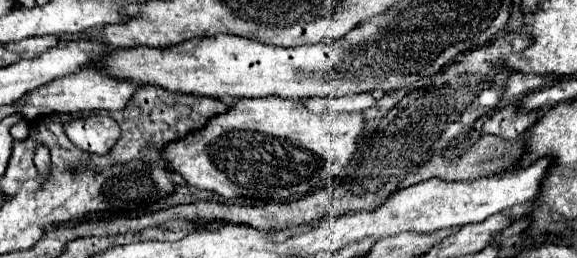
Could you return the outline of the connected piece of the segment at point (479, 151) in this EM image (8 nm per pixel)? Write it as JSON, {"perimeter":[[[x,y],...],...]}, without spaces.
{"perimeter":[[[481,135],[479,141],[475,145],[471,145],[465,153],[461,153],[461,157],[445,157],[445,155],[433,155],[417,175],[407,177],[405,181],[399,183],[399,189],[405,189],[409,185],[415,185],[419,181],[431,179],[431,177],[439,177],[439,179],[447,179],[447,181],[469,181],[475,177],[483,177],[483,175],[491,175],[491,173],[499,173],[505,171],[507,167],[511,167],[519,157],[521,157],[521,149],[523,149],[523,135],[517,137],[515,141],[503,141],[499,137],[493,135]]]}

